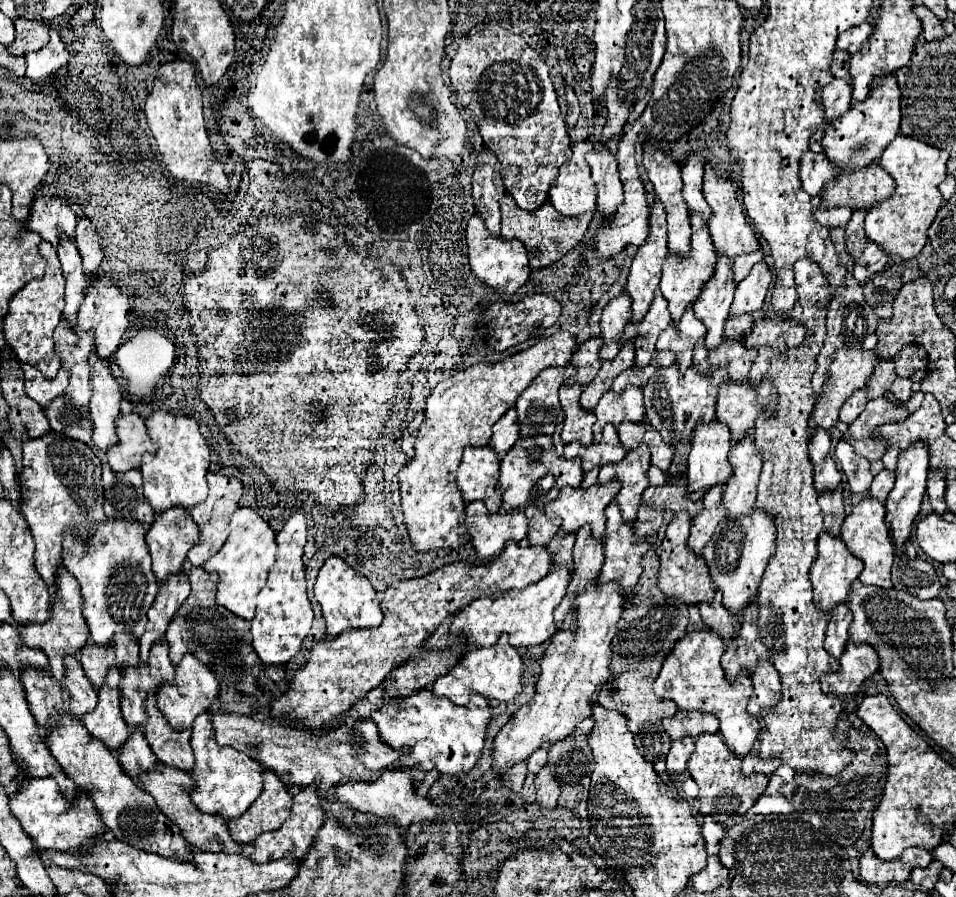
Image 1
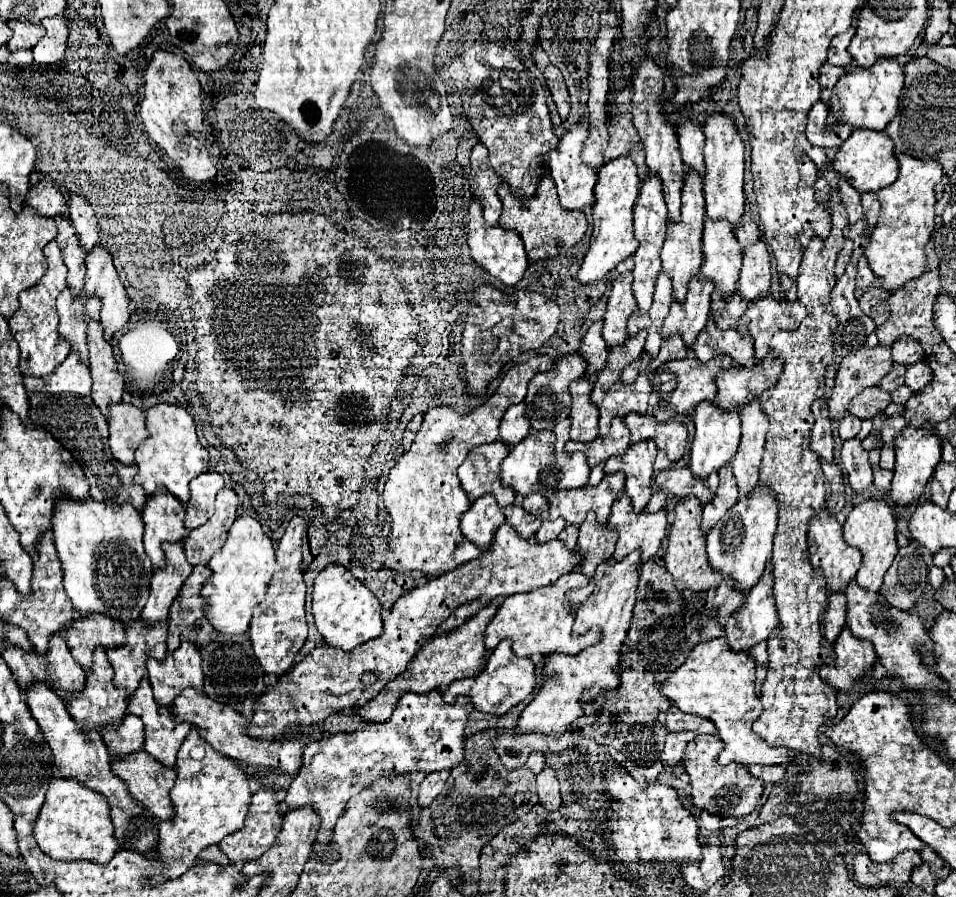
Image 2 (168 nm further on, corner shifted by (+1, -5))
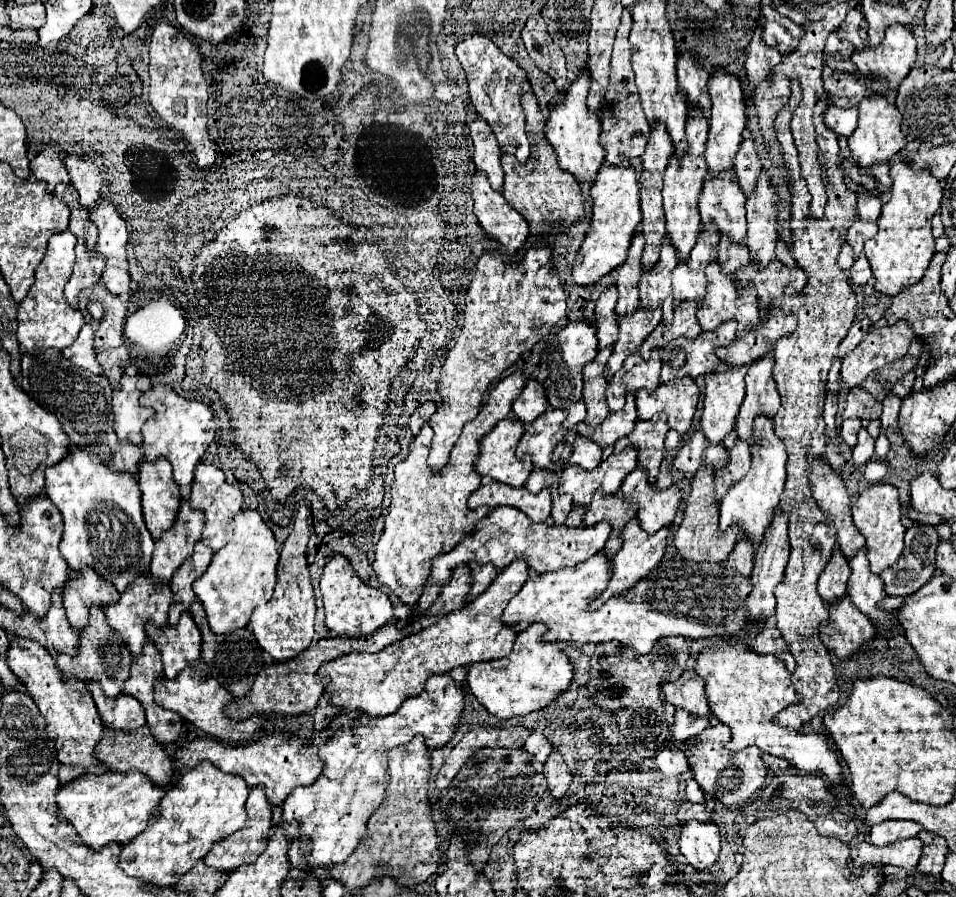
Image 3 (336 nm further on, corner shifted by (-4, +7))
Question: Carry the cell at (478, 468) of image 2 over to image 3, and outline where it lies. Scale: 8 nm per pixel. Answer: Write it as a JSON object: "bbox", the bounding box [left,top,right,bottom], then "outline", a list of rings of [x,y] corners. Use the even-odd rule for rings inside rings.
{"bbox":[475,417,533,487],"outline":[[[513,417],[503,419],[497,427],[493,427],[493,431],[481,439],[475,471],[485,479],[501,481],[511,487],[523,487],[533,469],[529,457],[519,461],[515,455],[515,447],[523,431],[523,423]]]}

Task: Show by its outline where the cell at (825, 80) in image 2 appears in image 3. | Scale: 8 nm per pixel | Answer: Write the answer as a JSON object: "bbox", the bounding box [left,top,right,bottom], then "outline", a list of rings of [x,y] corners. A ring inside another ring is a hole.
{"bbox":[823,67,867,107],"outline":[[[823,67],[823,83],[829,101],[837,107],[853,107],[867,95],[867,87],[851,73],[841,73],[831,67]]]}

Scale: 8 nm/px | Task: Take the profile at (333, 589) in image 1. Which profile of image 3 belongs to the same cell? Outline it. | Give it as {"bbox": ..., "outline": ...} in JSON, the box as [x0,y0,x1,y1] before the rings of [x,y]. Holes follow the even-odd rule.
{"bbox":[321,557,393,639],"outline":[[[333,557],[325,565],[321,575],[321,595],[325,605],[325,625],[333,635],[347,635],[353,639],[367,637],[393,621],[393,607],[389,597],[383,591],[365,585],[347,557]]]}

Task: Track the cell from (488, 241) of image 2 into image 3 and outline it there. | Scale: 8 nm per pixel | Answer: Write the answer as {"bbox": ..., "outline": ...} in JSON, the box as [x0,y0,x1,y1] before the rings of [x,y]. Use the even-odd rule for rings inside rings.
{"bbox":[473,171,529,255],"outline":[[[479,171],[473,175],[473,203],[475,215],[483,231],[495,241],[499,241],[509,255],[517,253],[525,245],[529,237],[527,223],[503,199],[499,191],[491,189],[485,173]]]}

